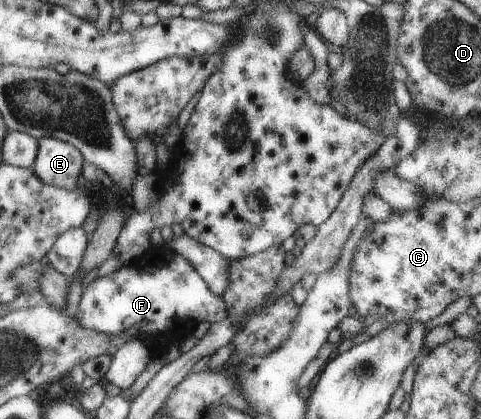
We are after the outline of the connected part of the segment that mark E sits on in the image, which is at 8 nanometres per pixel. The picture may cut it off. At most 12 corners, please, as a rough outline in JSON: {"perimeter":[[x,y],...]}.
{"perimeter":[[39,138],[32,167],[47,185],[73,191],[84,161],[78,148]]}

